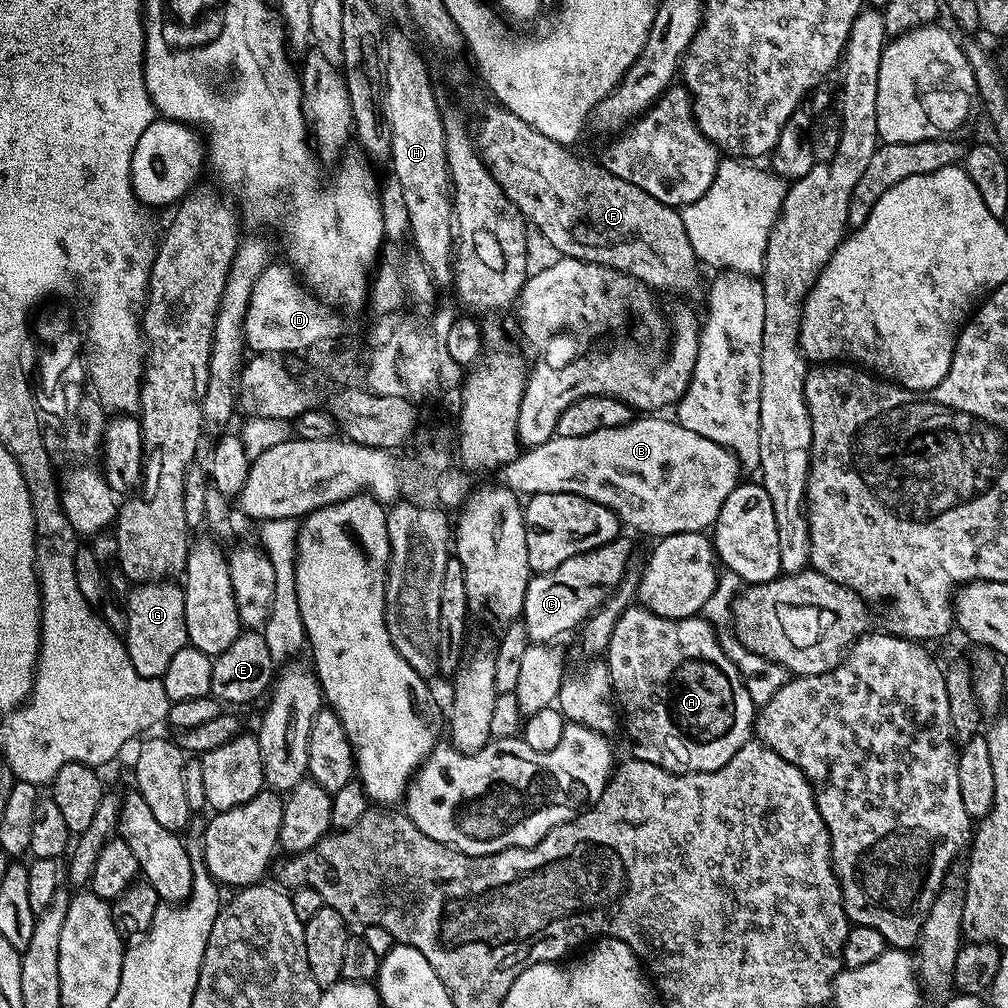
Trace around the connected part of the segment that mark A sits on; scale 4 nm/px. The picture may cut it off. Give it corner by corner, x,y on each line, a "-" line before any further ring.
629,606
618,618
606,649
608,673
612,679
615,703
622,713
622,728
632,739
631,755
667,772
713,772
744,744
754,732
758,705
746,690
742,674
724,652
724,644
707,620
699,615
681,620
662,618
643,606

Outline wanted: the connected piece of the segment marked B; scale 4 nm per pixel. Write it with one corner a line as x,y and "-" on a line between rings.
644,414
628,424
582,438
554,435
504,465
502,483
528,498
569,492
598,502
609,508
621,525
629,524
651,538
704,532
715,525
722,502
741,483
742,465
718,442
662,417

